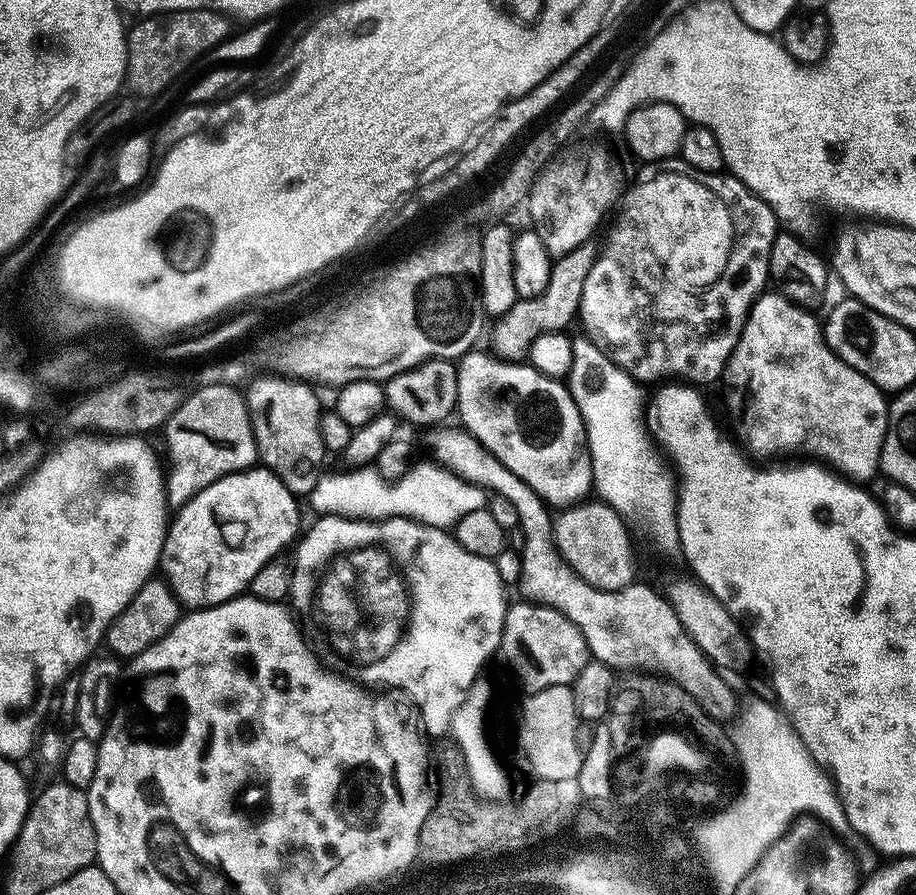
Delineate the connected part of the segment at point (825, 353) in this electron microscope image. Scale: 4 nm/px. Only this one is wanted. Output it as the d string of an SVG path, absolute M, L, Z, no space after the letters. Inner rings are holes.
M765 291L752 306L752 313L748 316L748 321L744 324L744 329L740 335L740 341L736 343L736 351L734 355L738 359L742 359L751 369L751 377L754 382L754 391L749 394L751 409L747 413L747 429L743 435L748 439L747 451L753 452L756 456L772 456L776 451L780 452L805 452L808 456L817 456L820 460L825 460L829 469L835 470L841 477L847 478L852 482L864 482L860 480L868 480L872 475L880 472L880 455L882 454L882 442L888 433L888 405L885 393L882 389L870 382L862 374L858 374L858 370L854 370L846 362L842 362L842 358L838 358L830 350L830 346L824 341L824 329L821 321L815 320L813 313L809 309L802 308L798 304L792 303L786 297L780 295L779 291Z

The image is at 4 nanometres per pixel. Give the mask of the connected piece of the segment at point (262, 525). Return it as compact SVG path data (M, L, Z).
M253 466L207 484L192 499L179 505L180 513L177 516L175 513L168 525L158 565L172 595L188 610L235 600L268 560L281 555L284 547L297 539L301 528L296 500L269 468Z

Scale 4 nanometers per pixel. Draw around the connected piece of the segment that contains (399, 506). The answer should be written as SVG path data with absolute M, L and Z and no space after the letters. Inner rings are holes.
M435 462L428 464L413 463L404 477L395 482L382 479L375 467L364 466L361 472L348 472L342 476L321 475L320 481L310 493L312 508L316 512L329 512L330 515L340 515L340 518L367 518L370 520L382 520L393 516L407 516L409 520L415 520L422 524L428 524L431 528L451 529L460 519L471 511L485 507L486 492L476 484L463 480L461 476L455 476L448 468L441 468Z

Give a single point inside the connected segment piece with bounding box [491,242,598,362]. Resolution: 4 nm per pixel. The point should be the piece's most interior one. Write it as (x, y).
(514, 333)

